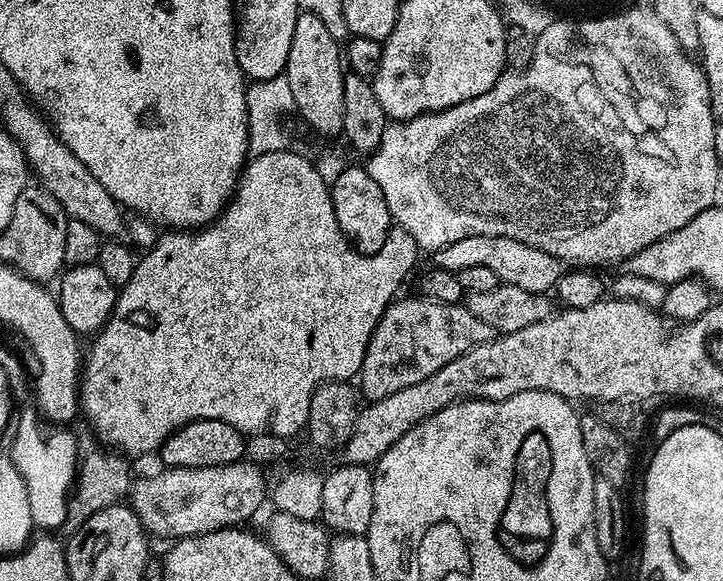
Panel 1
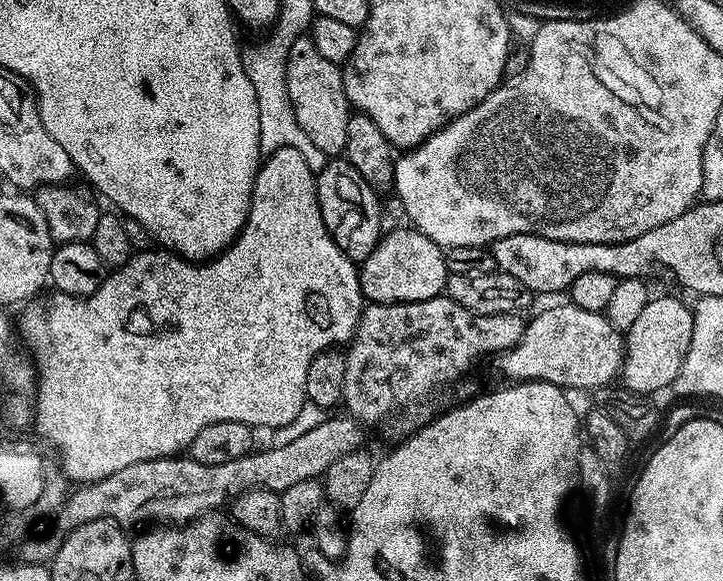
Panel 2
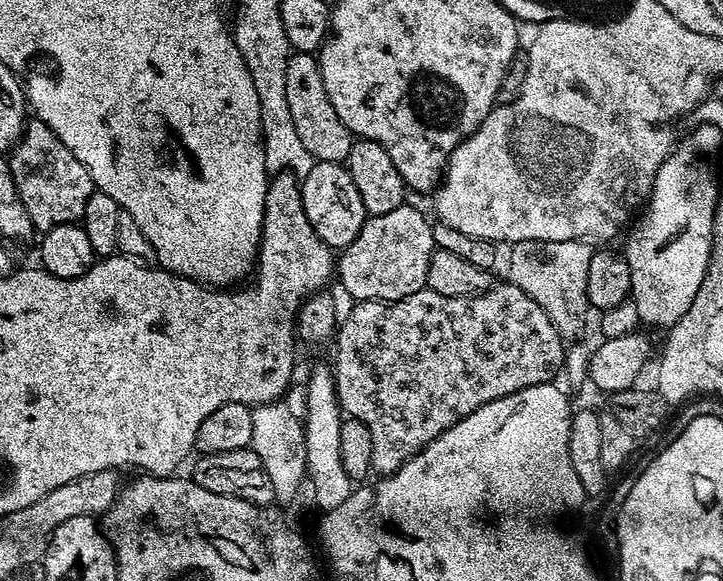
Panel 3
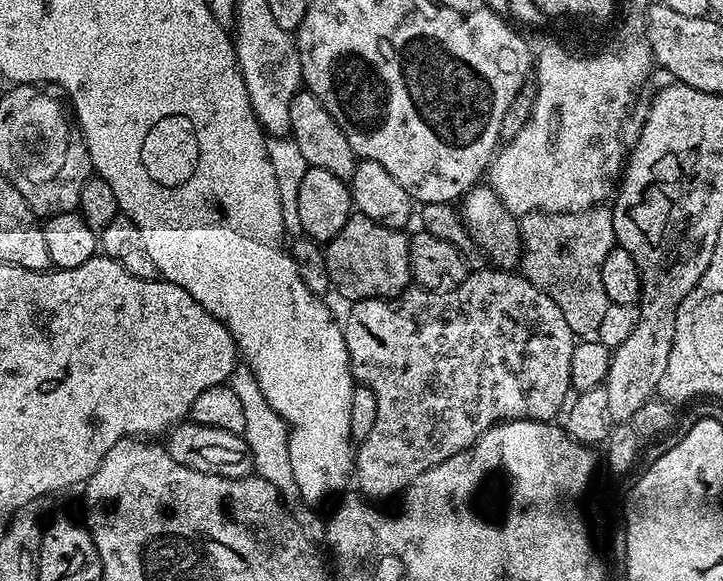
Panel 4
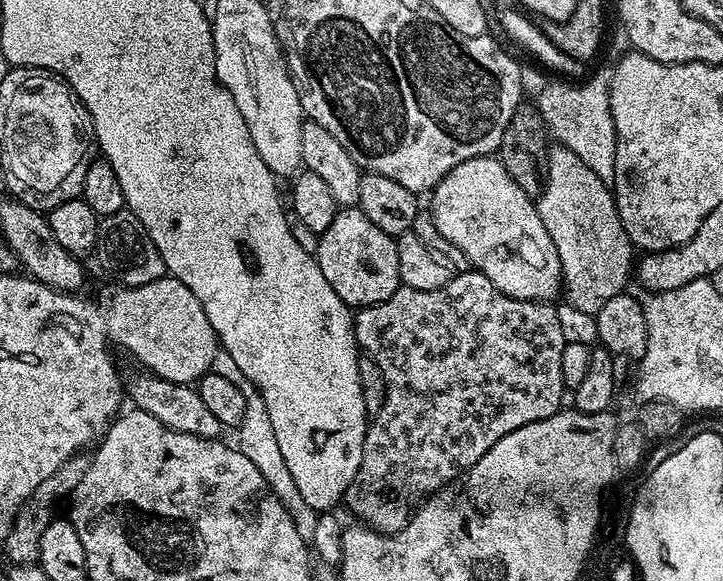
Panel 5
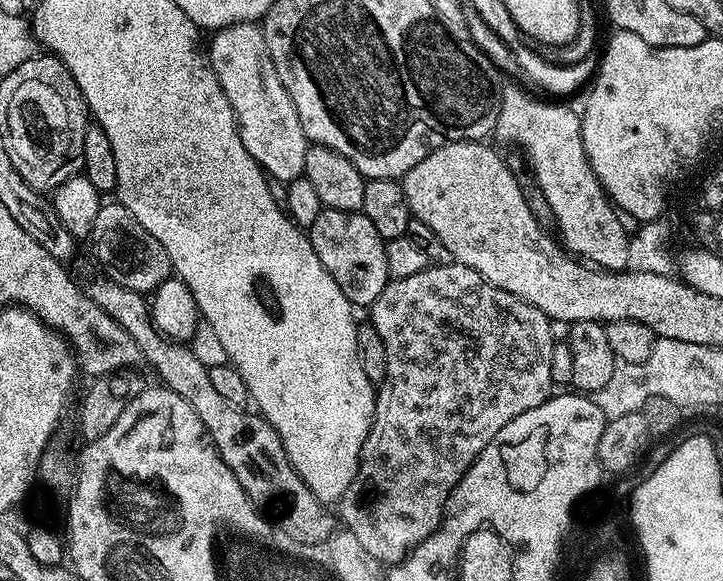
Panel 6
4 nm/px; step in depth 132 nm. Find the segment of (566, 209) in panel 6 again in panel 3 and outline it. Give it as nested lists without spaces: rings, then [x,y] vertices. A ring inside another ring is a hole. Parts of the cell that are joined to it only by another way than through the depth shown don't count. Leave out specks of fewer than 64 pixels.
[[[580,240],[552,243],[545,247],[544,258],[531,248],[528,244],[511,247],[507,279],[546,310],[563,339],[578,337],[586,326],[588,312],[592,308],[586,292],[586,281],[593,247],[587,241]]]

